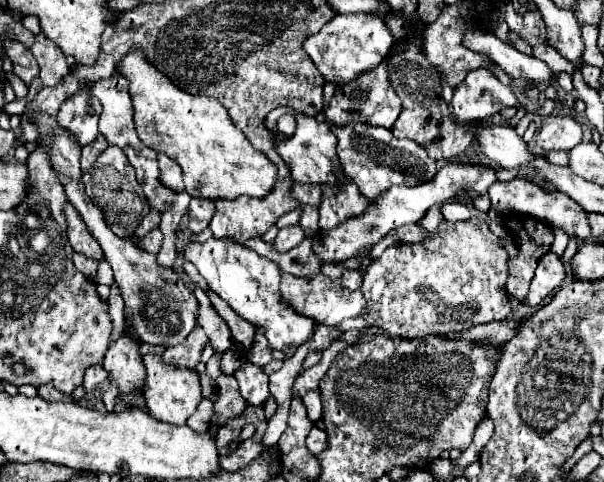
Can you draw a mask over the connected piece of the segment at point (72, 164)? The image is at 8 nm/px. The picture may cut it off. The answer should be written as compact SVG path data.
M32 114L30 118L38 124L40 136L44 136L48 132L56 134L56 138L50 144L52 166L58 172L60 182L64 184L66 196L70 198L70 202L80 212L80 216L86 222L90 234L94 234L94 238L100 242L100 246L106 254L106 260L110 262L110 266L114 270L114 280L118 282L118 286L122 290L122 298L126 302L126 318L132 320L132 326L134 326L136 334L142 338L142 342L148 342L148 344L154 344L154 346L162 346L162 340L168 340L168 346L184 342L188 338L188 334L192 332L194 320L196 320L198 300L192 294L192 290L184 286L182 278L174 270L158 266L154 254L142 252L128 238L118 238L116 234L112 234L112 230L106 226L106 222L102 218L102 212L98 210L98 206L92 204L92 200L84 192L84 186L80 184L80 176L82 176L80 148L76 148L72 144L70 134L58 126L56 118L46 116L46 114Z

